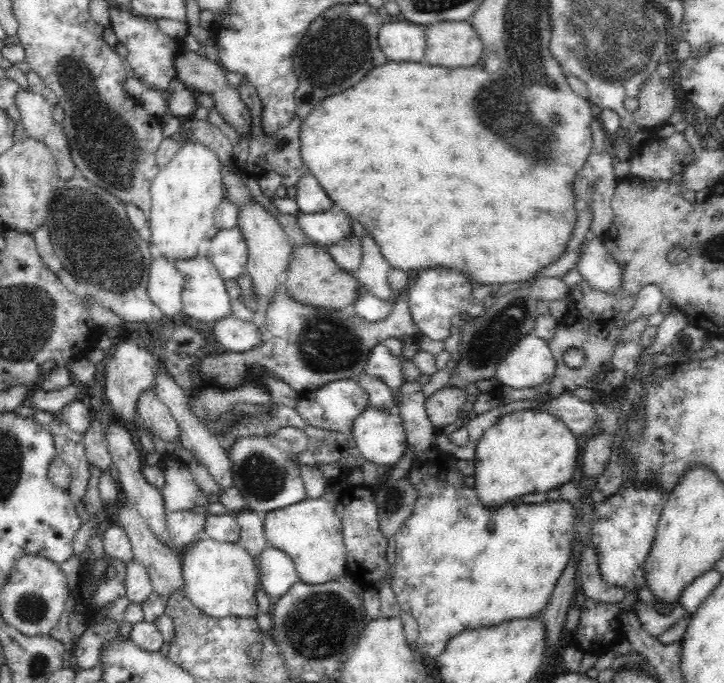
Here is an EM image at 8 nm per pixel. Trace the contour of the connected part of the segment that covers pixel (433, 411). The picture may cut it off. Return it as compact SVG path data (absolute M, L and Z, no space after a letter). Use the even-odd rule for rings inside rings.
M445 387L426 399L426 413L430 422L442 430L462 418L462 405L466 404L467 394L460 387Z

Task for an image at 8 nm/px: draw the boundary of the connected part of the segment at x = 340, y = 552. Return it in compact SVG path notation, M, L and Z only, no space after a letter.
M330 481L326 490L317 499L304 498L300 502L290 504L284 508L276 508L266 514L264 518L264 532L269 546L282 549L294 561L298 578L308 584L324 584L330 580L342 579L346 574L346 547L342 536L340 518L336 515L336 504L340 499L346 498L348 487Z

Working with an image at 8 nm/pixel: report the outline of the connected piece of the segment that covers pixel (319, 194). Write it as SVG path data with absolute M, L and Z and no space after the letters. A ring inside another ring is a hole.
M312 173L300 177L296 190L295 200L302 213L330 211L334 206L334 202Z

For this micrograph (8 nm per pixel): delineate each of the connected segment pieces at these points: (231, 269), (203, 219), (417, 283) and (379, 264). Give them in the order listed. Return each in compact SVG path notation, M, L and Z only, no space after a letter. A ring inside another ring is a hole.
M239 228L219 229L210 240L207 257L224 280L235 280L244 273L248 247Z
M192 140L192 142L186 142L180 146L180 150L172 156L172 160L164 166L164 168L159 169L158 174L154 177L153 183L151 184L151 212L149 214L149 225L151 232L151 239L148 242L152 242L154 246L159 248L161 255L166 257L169 261L172 260L186 260L188 258L194 258L198 255L198 246L200 243L206 239L206 234L214 224L214 215L218 205L225 199L225 188L223 185L223 180L220 174L220 160L218 159L216 153L209 149L206 145L198 140Z
M442 267L420 269L407 296L410 314L419 334L438 342L450 337L453 316L461 312L466 314L466 310L474 304L471 292L470 278L461 272Z
M368 231L361 241L361 263L353 273L356 279L368 289L368 293L388 301L391 290L387 274L391 266L380 252L376 239Z

